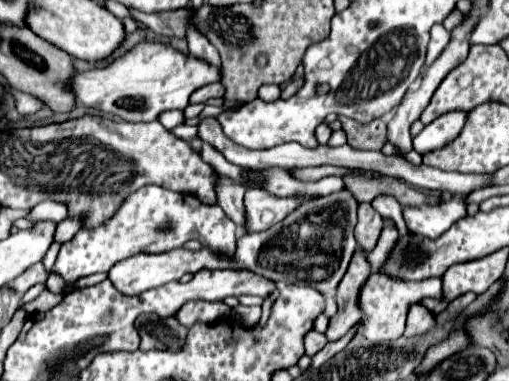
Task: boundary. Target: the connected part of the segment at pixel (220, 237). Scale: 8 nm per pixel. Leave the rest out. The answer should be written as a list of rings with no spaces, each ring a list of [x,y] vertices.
[[[147,185],[129,195],[121,205],[121,211],[117,211],[109,223],[95,231],[77,231],[75,237],[61,247],[53,271],[61,273],[61,277],[71,283],[91,273],[107,273],[117,259],[127,259],[135,253],[165,253],[183,247],[191,239],[201,241],[201,245],[213,253],[233,257],[237,227],[217,204],[203,205],[193,195],[181,195],[157,185]]]

